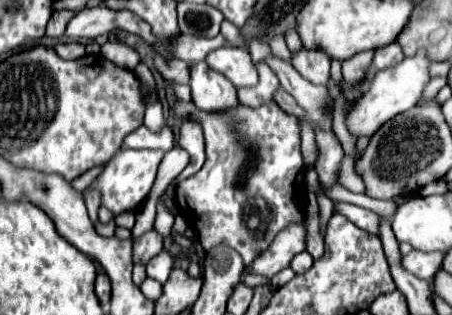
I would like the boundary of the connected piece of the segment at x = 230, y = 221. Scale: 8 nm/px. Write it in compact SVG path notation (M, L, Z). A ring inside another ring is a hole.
M274 101L262 107L248 109L238 105L224 113L202 113L194 103L176 103L176 115L196 119L202 123L206 135L206 163L188 179L176 185L176 209L186 223L198 233L198 241L204 251L216 245L232 247L240 253L244 269L274 241L274 237L292 221L300 221L306 209L306 185L304 185L304 161L300 153L300 129L298 119L282 111Z

